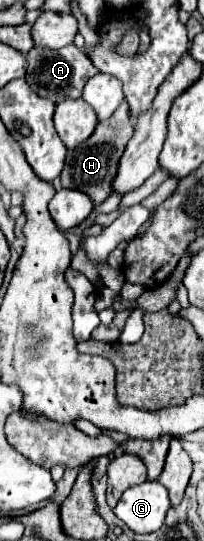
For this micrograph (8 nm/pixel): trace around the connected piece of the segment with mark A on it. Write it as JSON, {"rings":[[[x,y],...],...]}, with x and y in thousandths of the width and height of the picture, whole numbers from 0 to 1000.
{"rings":[[[338,81],[299,92],[240,92],[240,89],[172,85],[132,100],[132,140],[123,140],[132,155],[152,159],[172,174],[240,181],[270,192],[319,181],[387,181],[417,152],[466,137],[475,137],[475,126],[456,126],[456,115],[368,81]]]}

